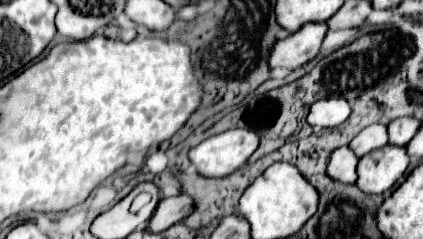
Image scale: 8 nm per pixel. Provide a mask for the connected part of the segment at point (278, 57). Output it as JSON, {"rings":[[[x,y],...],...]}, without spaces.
{"rings":[[[312,22],[312,24],[302,26],[298,32],[290,34],[288,38],[278,40],[270,52],[270,60],[268,60],[270,68],[284,66],[284,68],[294,70],[314,60],[320,54],[326,32],[328,32],[326,22],[324,24]]]}

